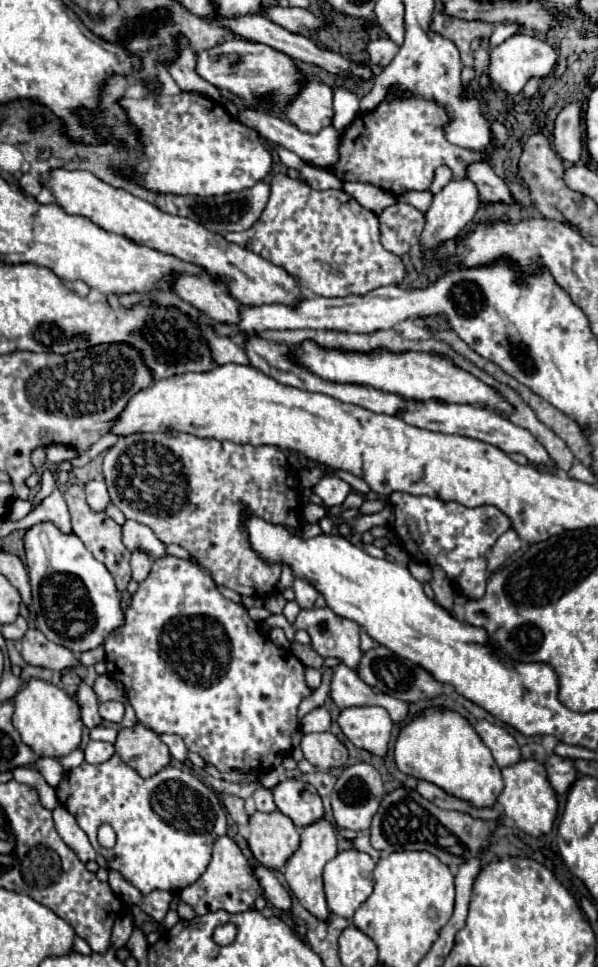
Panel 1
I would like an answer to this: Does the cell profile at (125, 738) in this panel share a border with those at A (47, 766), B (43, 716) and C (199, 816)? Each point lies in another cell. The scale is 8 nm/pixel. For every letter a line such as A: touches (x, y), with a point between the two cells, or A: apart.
A: apart
B: apart
C: touches (138, 772)

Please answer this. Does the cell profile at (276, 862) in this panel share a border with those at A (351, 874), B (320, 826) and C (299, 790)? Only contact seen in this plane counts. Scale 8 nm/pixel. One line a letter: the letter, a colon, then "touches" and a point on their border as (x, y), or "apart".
A: apart
B: touches (295, 850)
C: touches (288, 818)

